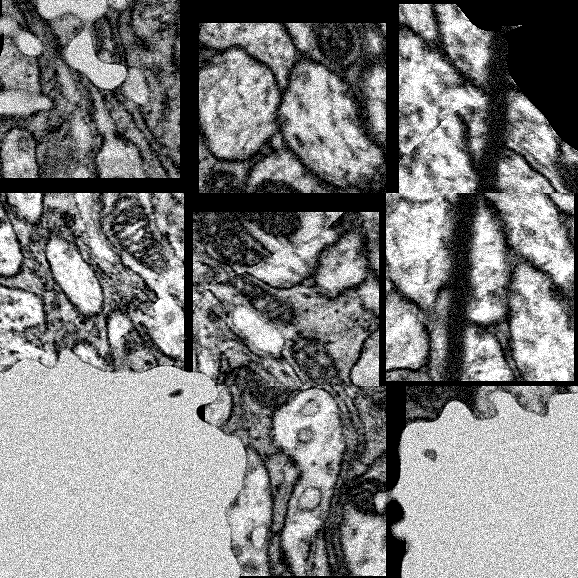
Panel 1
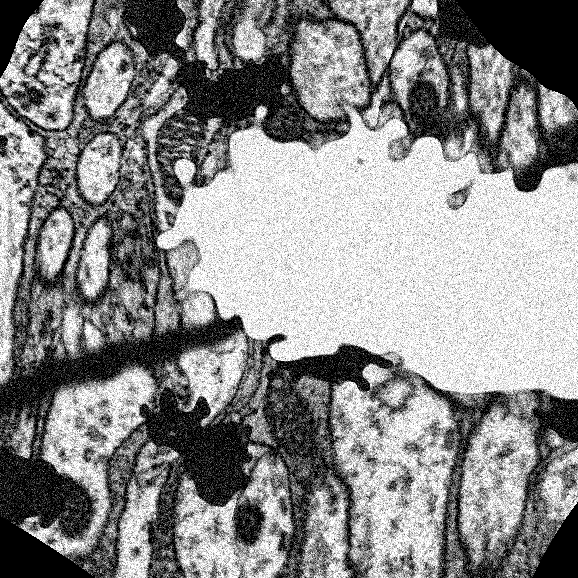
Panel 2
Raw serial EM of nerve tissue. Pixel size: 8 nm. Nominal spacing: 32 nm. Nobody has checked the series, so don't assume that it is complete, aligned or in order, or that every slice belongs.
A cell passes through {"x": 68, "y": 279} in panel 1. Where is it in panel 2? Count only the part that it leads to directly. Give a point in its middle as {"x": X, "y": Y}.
{"x": 97, "y": 173}

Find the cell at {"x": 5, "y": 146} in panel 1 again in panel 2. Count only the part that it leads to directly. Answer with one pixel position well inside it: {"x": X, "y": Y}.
{"x": 109, "y": 79}

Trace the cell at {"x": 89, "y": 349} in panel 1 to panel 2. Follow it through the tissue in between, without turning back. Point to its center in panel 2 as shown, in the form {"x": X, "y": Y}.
{"x": 58, "y": 232}

